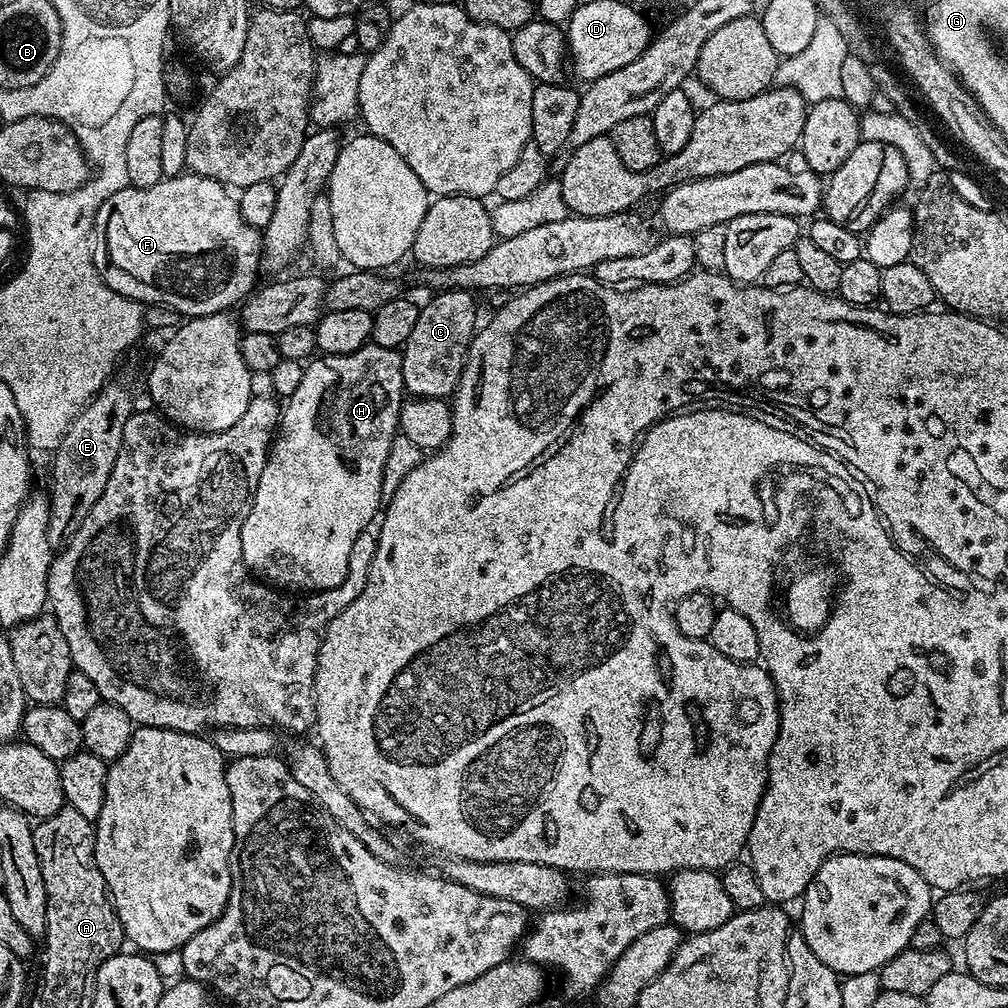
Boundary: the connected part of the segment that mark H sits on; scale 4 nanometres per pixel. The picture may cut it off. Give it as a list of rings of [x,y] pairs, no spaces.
[[[369,342],[363,348],[359,348],[358,351],[351,352],[345,356],[321,355],[319,358],[313,359],[305,367],[302,374],[302,382],[298,382],[298,390],[294,390],[294,394],[287,397],[286,403],[283,405],[280,423],[276,429],[272,446],[268,450],[268,460],[264,463],[264,469],[258,478],[258,486],[255,492],[252,493],[252,505],[248,508],[248,513],[242,526],[242,559],[244,559],[244,565],[255,573],[257,577],[263,578],[281,589],[295,590],[300,594],[330,590],[342,583],[342,578],[346,578],[348,573],[350,550],[354,546],[354,541],[358,539],[358,534],[369,531],[371,524],[368,523],[375,516],[377,519],[378,513],[382,508],[380,491],[384,488],[384,480],[386,481],[384,466],[388,461],[392,442],[398,435],[398,419],[404,395],[402,358],[400,357],[400,352],[394,348],[383,348]]]

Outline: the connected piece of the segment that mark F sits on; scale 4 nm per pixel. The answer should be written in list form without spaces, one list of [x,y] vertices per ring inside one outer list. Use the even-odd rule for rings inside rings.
[[[195,174],[170,176],[159,180],[154,186],[146,186],[145,188],[129,186],[118,190],[118,194],[110,194],[110,198],[106,198],[106,202],[102,202],[102,206],[98,210],[94,221],[94,231],[90,237],[92,241],[92,261],[98,270],[98,274],[106,282],[106,286],[110,286],[110,290],[114,290],[126,298],[140,301],[141,305],[165,304],[167,308],[173,308],[175,312],[188,318],[209,316],[215,312],[228,312],[232,310],[232,307],[235,309],[257,287],[256,266],[258,270],[258,265],[262,260],[262,232],[261,229],[250,226],[244,221],[237,197],[228,195],[232,194],[225,185],[218,183],[217,180]]]

